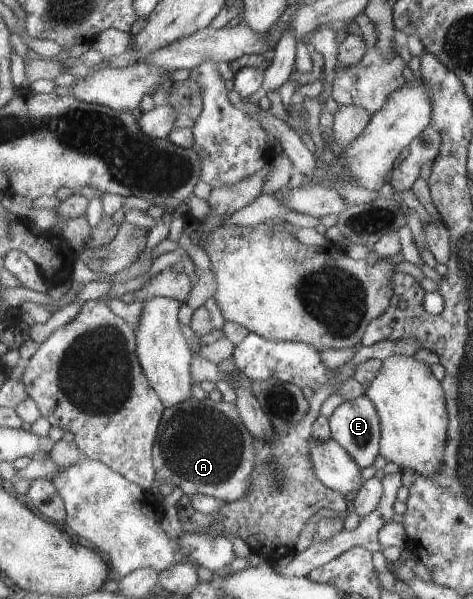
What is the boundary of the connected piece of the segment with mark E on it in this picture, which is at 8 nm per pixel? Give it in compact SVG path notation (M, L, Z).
M367 395L346 400L335 409L329 419L332 439L344 447L362 468L373 466L376 457L381 455L381 417L376 405Z

